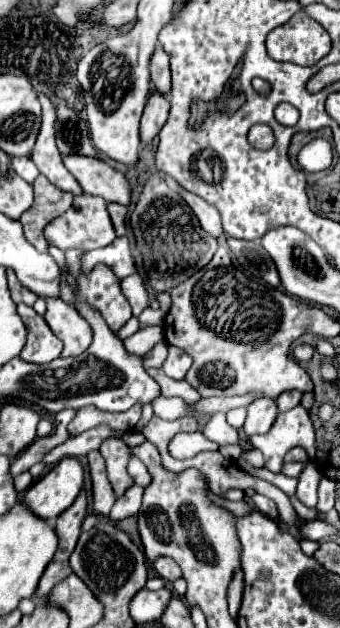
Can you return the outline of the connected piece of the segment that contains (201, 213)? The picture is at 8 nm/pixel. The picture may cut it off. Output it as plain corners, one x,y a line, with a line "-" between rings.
181,191
181,197
193,209
193,213
197,215
197,219
199,219
199,223
201,223
201,227
203,227
205,233
209,233
215,239
223,237
221,217
219,217
219,211
215,207
211,207
207,201
203,201
201,197
197,197
195,193
189,193
189,191

